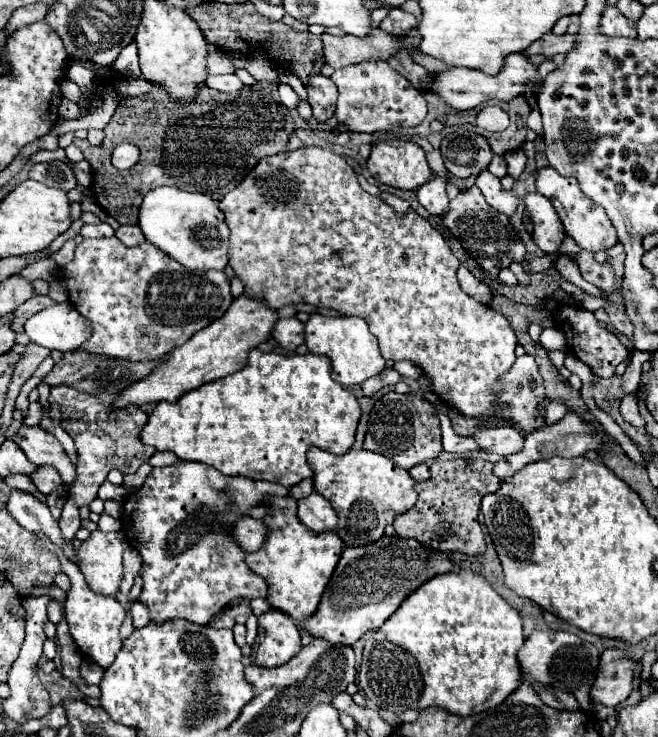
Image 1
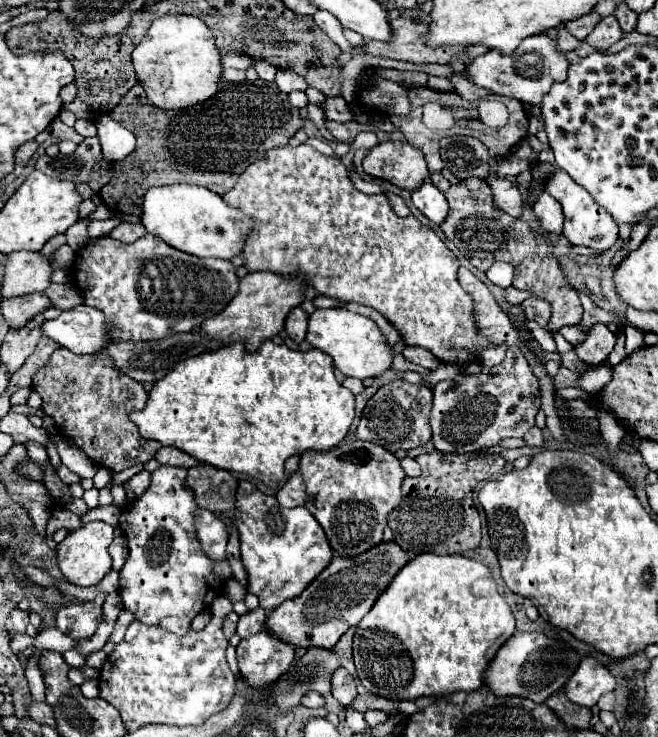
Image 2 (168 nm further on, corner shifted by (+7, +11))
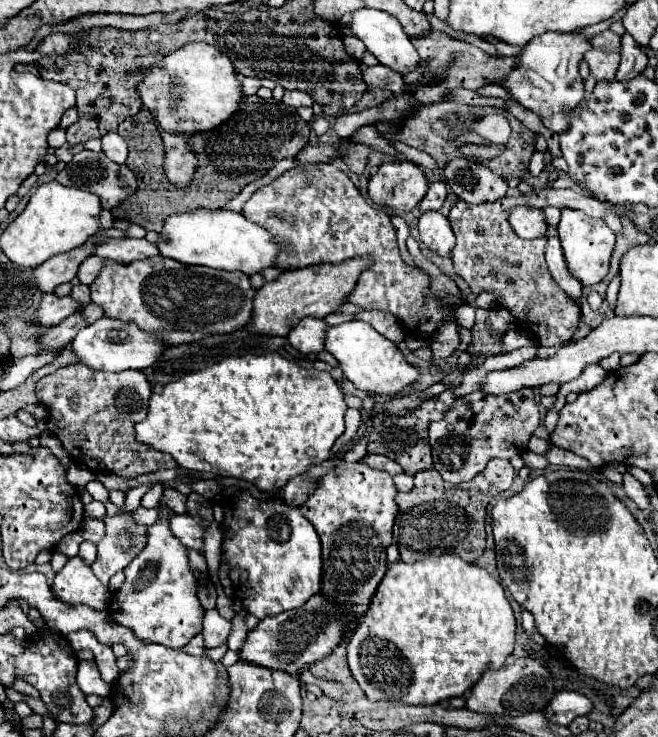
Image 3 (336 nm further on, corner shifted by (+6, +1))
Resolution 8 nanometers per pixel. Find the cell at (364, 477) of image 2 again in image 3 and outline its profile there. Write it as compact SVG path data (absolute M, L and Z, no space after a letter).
M340 460L338 466L322 476L316 482L314 494L308 496L308 500L300 506L300 512L312 522L316 528L320 542L322 542L322 592L336 600L342 610L354 612L356 616L362 616L376 592L376 586L384 578L388 570L388 560L386 560L386 548L392 544L392 526L398 514L398 504L396 504L396 494L398 488L394 484L394 478L386 474L384 470L376 470L368 464L360 462L344 462Z

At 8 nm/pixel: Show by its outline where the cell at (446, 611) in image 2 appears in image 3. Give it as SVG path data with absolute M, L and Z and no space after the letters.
M454 554L428 556L414 564L394 562L348 640L348 664L370 702L438 704L464 696L484 670L502 668L514 648L514 630L516 620L504 588L484 568L468 564Z

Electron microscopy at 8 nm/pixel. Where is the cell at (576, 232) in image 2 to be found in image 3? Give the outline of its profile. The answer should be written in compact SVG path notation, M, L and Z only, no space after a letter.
M562 208L562 220L558 224L558 238L562 242L562 250L564 250L568 270L584 286L594 286L608 274L610 256L612 256L614 244L616 244L616 234L608 228L608 224L604 220L592 218L584 212L580 212L580 210Z

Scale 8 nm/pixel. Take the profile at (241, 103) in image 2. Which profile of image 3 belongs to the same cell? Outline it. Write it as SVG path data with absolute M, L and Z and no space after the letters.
M246 96L240 102L240 110L220 124L216 130L208 132L196 132L190 134L188 142L194 154L198 154L200 164L194 172L194 178L188 186L174 186L166 180L164 174L164 142L162 136L152 122L150 110L144 108L144 128L142 128L142 114L136 114L128 120L124 120L118 126L118 134L128 142L130 154L126 160L126 166L136 174L138 178L138 190L128 196L122 204L112 208L112 216L128 222L140 224L144 230L162 230L162 222L166 214L192 210L192 208L222 208L226 202L230 202L236 194L242 192L242 188L258 178L262 178L278 160L296 156L306 144L310 126L306 120L302 120L296 112L296 108L286 106L284 102L276 100L262 100L260 96Z

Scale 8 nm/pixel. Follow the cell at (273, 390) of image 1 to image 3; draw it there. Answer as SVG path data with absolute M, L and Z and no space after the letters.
M278 352L230 356L166 384L160 394L152 394L148 416L136 426L136 440L172 454L178 466L186 470L242 478L252 482L260 492L272 492L302 474L308 466L330 458L336 438L344 434L346 408L344 394L328 372L300 368Z

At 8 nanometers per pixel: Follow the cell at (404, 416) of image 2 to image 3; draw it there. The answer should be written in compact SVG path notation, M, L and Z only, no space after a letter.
M424 400L404 416L386 414L386 412L372 416L372 428L368 434L368 452L384 454L384 456L396 460L404 468L406 474L416 474L418 470L430 468L432 454L430 454L430 444L428 444L428 424L442 418L444 412L446 412L446 406L442 402Z

